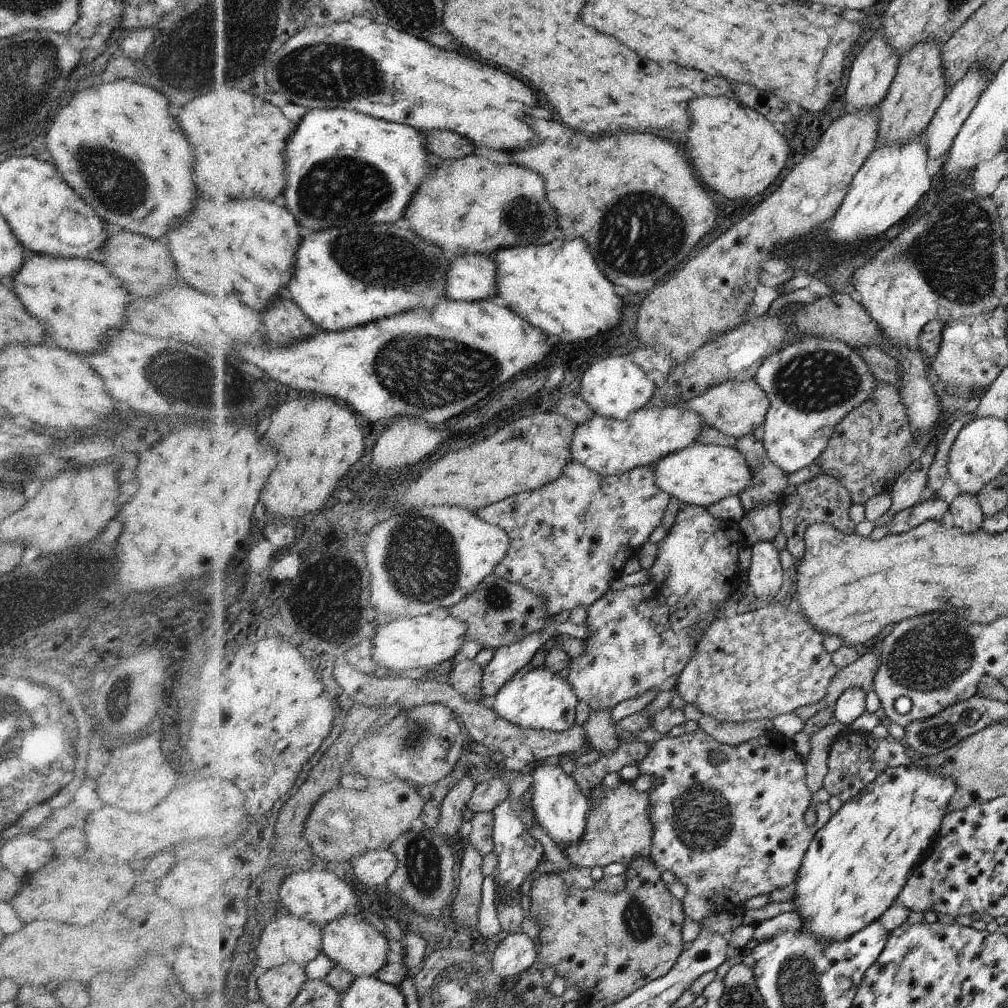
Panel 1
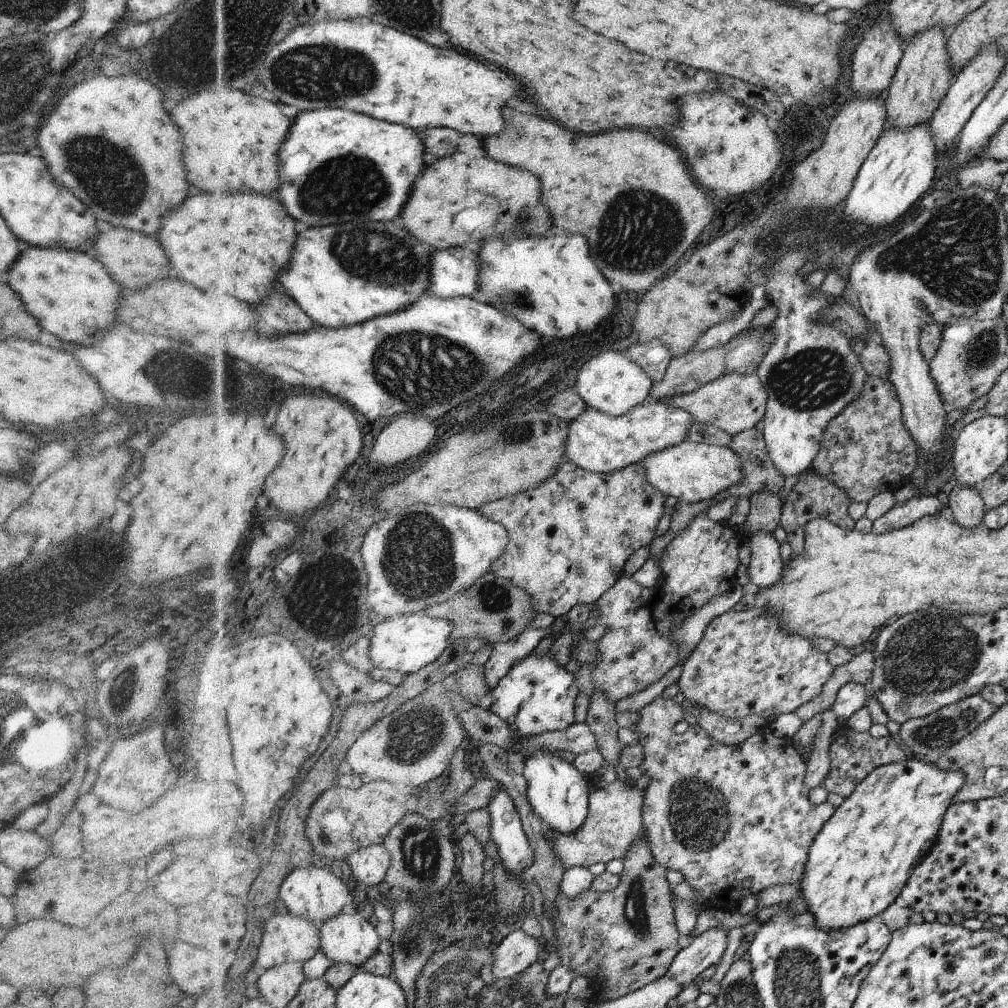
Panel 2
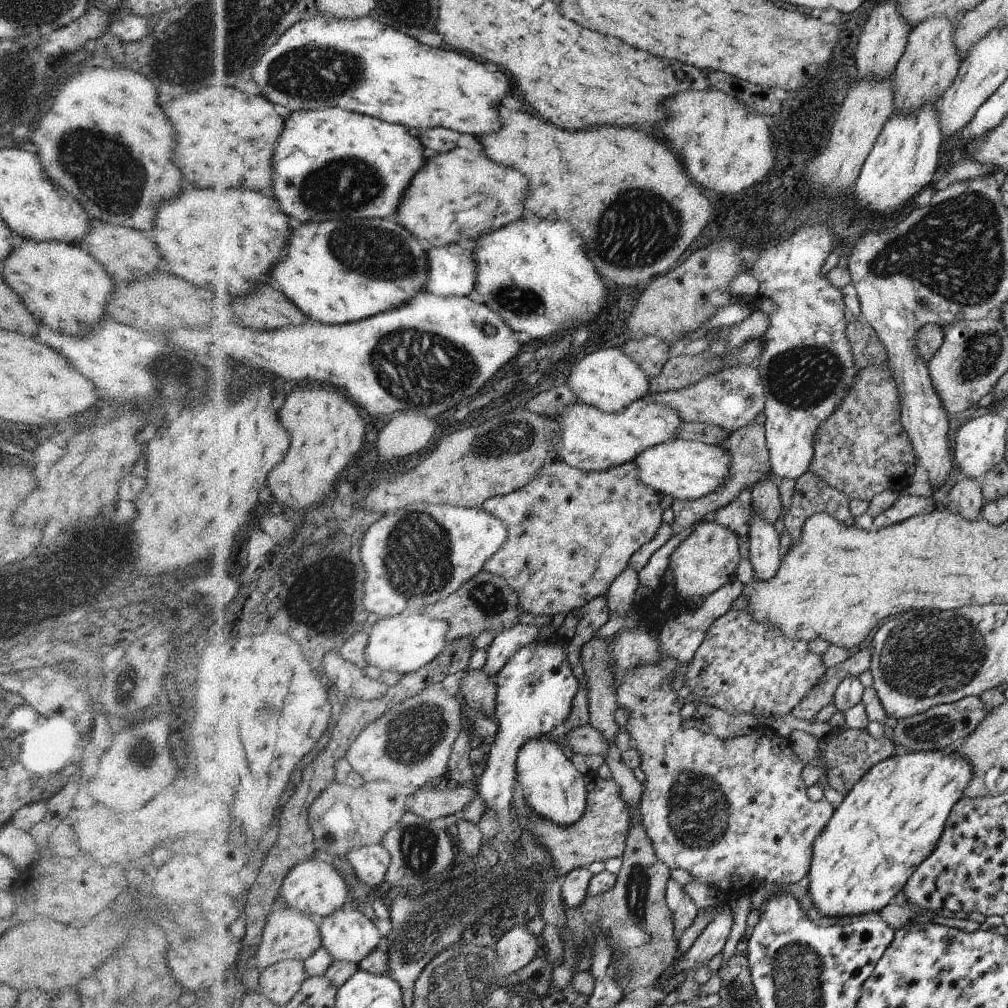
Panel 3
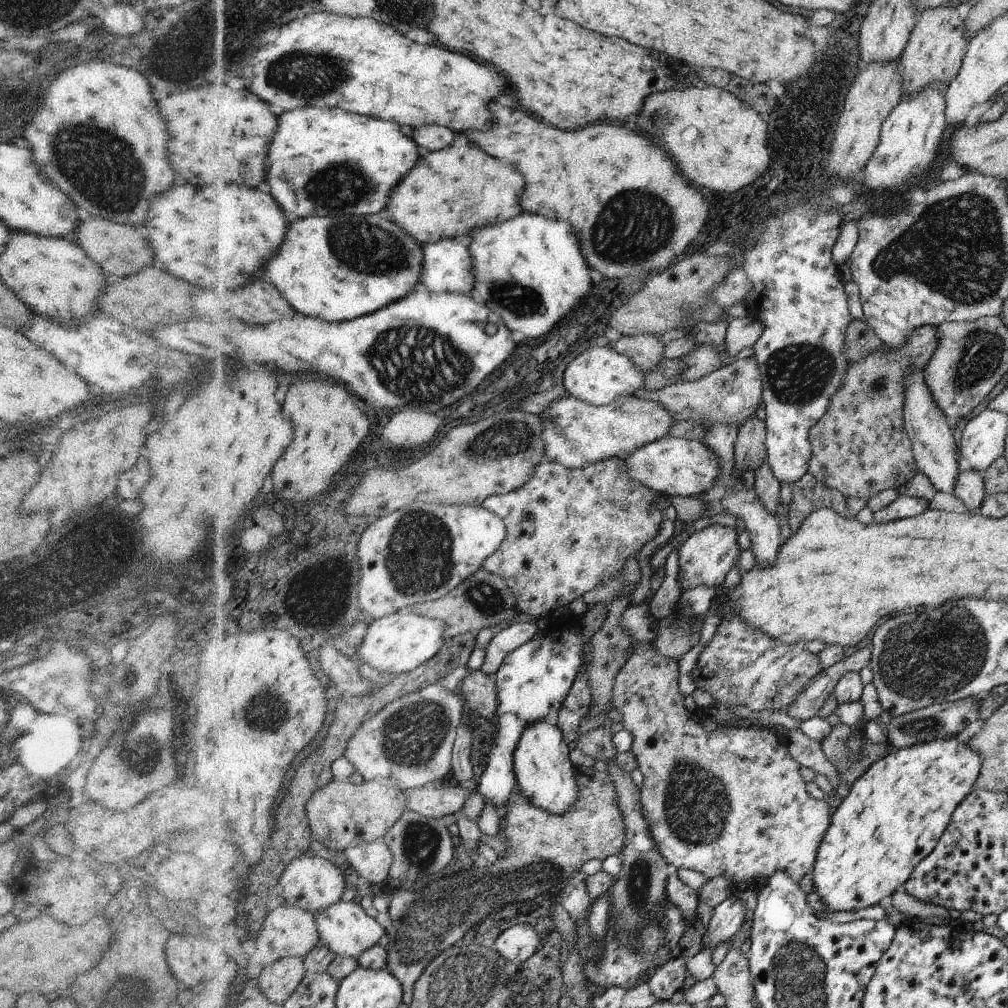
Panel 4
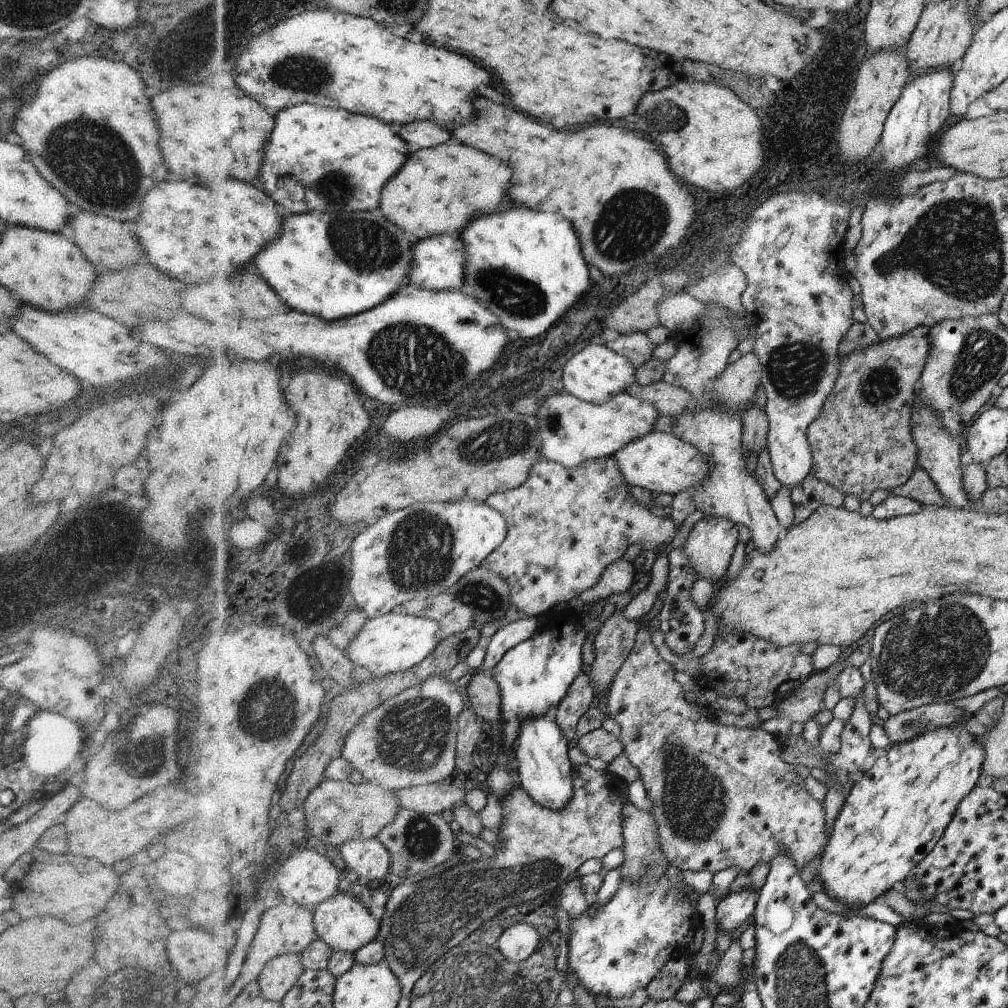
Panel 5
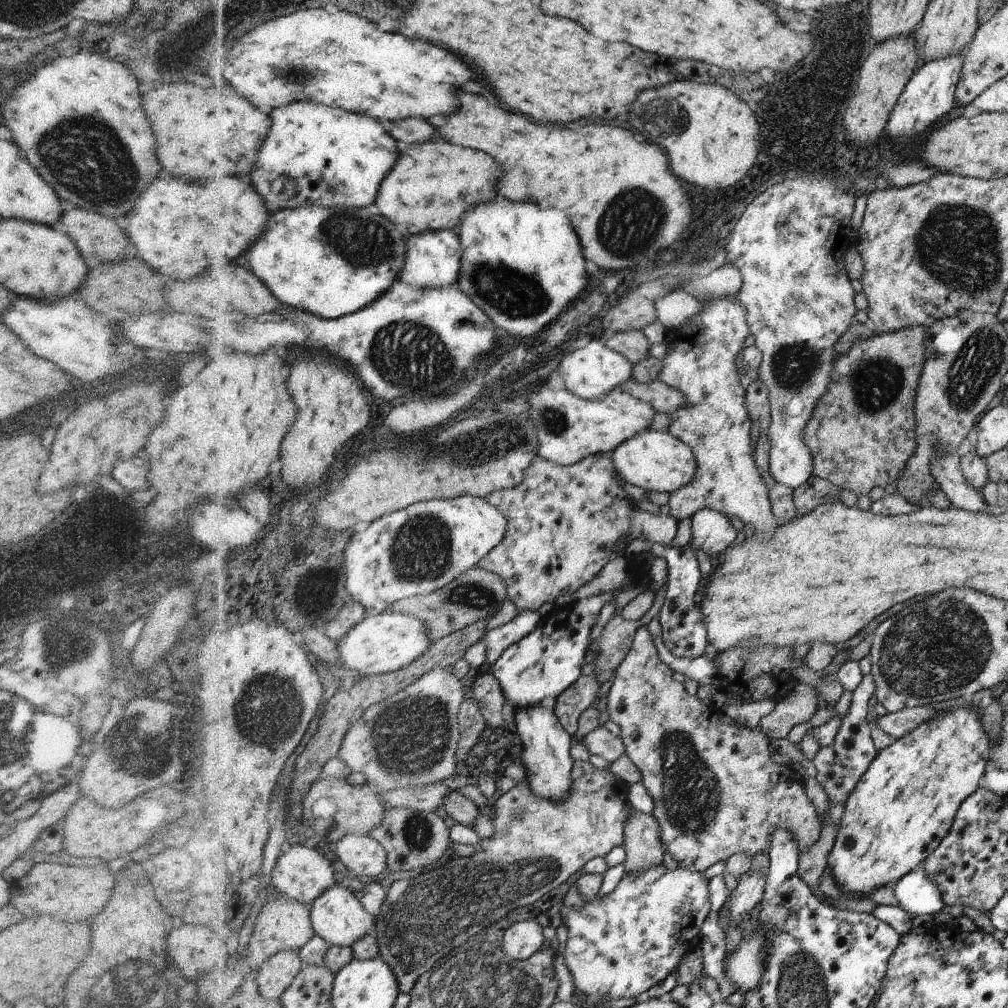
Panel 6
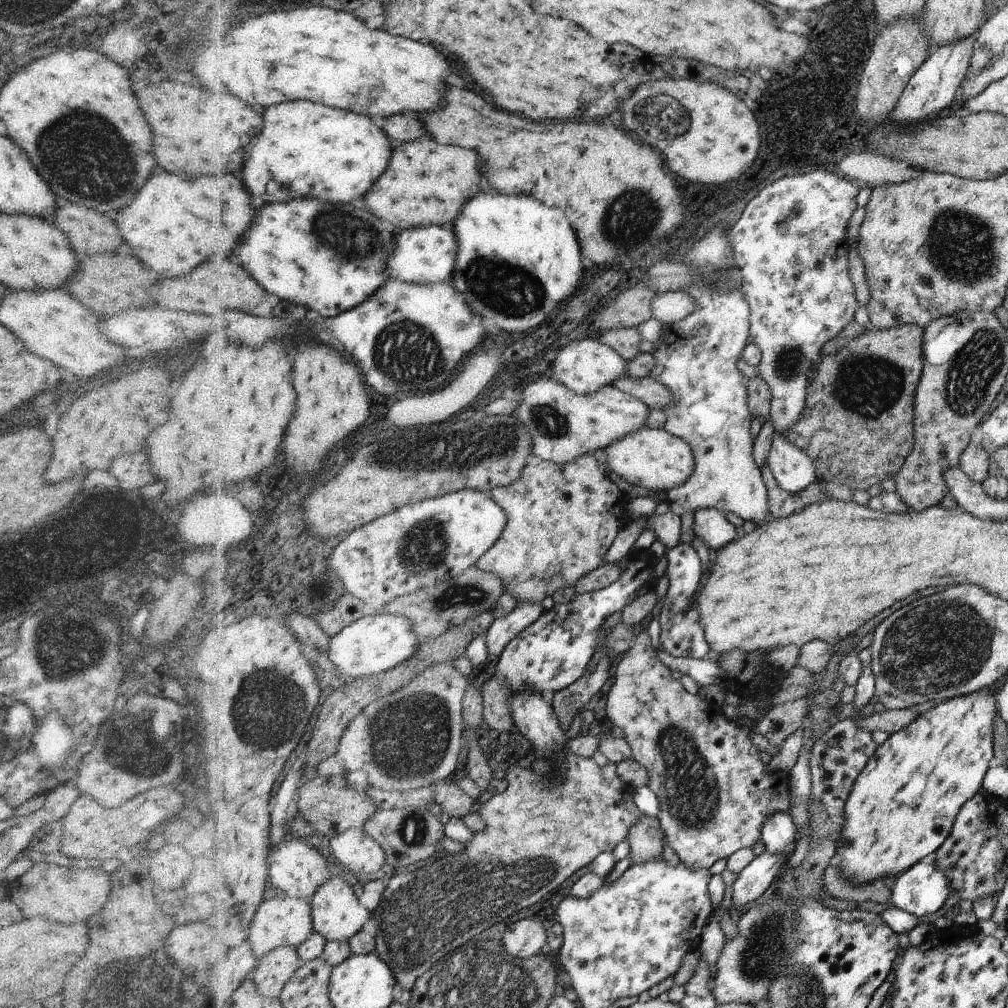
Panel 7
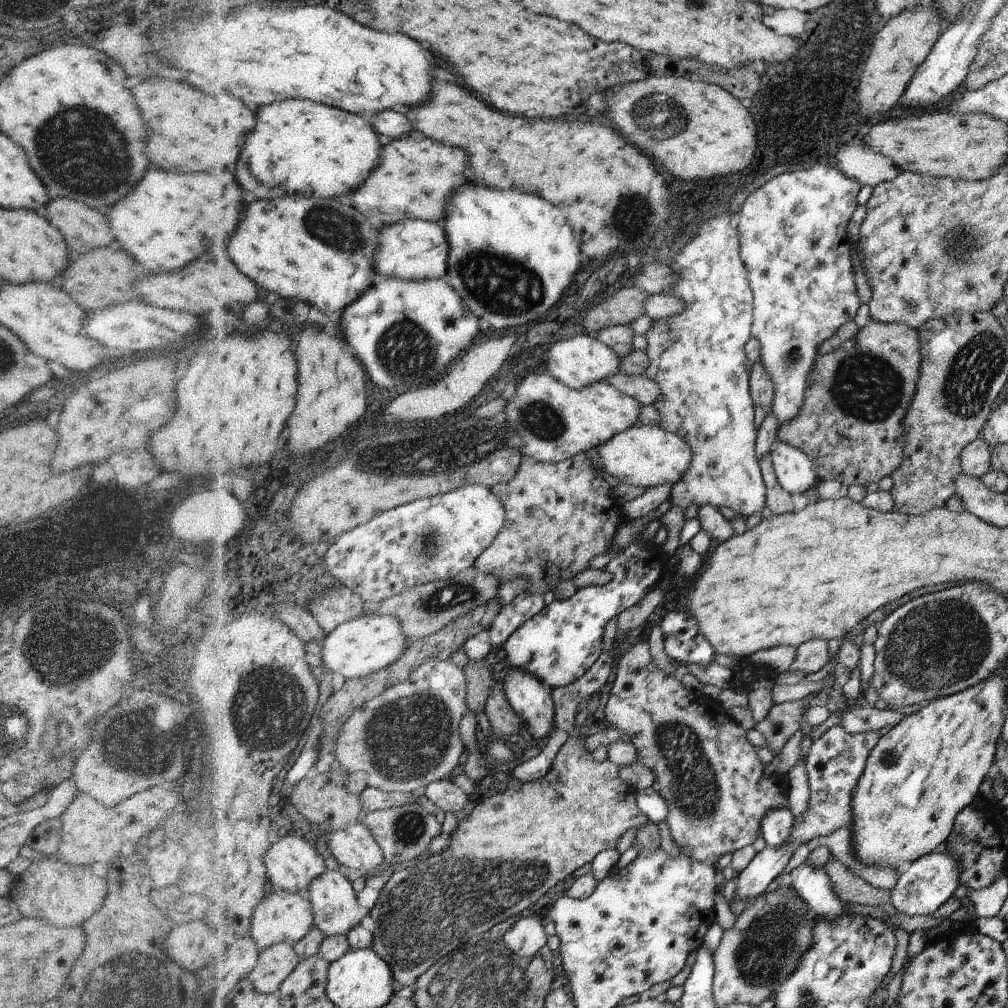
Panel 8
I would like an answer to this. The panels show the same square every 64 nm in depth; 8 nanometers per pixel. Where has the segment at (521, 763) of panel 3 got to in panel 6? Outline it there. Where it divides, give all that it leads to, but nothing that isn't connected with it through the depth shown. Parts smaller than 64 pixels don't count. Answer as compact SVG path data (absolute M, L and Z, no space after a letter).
M544 704L515 710L514 722L523 744L521 765L526 769L526 782L529 782L530 790L533 790L534 794L540 798L548 798L554 802L564 801L573 789L570 788L570 770L574 762L572 755L568 752L572 744L569 731L562 726L557 716L544 708Z

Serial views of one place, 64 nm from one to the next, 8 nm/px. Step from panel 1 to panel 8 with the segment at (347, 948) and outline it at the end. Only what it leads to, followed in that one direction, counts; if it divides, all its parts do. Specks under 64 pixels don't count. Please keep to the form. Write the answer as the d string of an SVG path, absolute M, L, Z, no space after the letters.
M345 869L328 870L318 880L314 880L308 895L315 908L315 924L327 936L349 936L362 920L370 915L368 909L358 904L358 893L354 884L348 879Z

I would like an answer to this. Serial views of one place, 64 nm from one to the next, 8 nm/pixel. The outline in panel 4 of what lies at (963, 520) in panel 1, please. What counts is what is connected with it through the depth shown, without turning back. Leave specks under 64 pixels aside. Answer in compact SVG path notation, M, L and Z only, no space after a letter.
M962 472L957 478L954 496L960 499L967 511L976 513L985 502L985 479L981 472Z

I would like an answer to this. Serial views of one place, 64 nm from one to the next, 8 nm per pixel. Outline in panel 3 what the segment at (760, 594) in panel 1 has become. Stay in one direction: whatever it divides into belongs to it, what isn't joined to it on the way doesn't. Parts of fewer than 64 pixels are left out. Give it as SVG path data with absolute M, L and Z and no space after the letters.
M756 514L749 517L749 559L754 570L753 580L770 582L777 576L780 566L780 538L774 524Z

